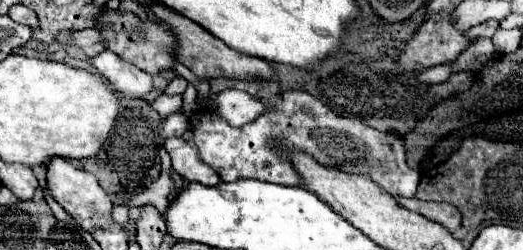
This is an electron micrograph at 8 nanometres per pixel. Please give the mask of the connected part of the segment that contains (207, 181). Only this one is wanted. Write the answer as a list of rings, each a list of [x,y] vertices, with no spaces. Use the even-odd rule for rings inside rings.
[[[170,137],[166,139],[164,147],[172,157],[174,171],[182,175],[186,181],[196,181],[208,187],[220,183],[220,177],[216,175],[216,171],[200,159],[194,141],[184,141],[182,137]]]

